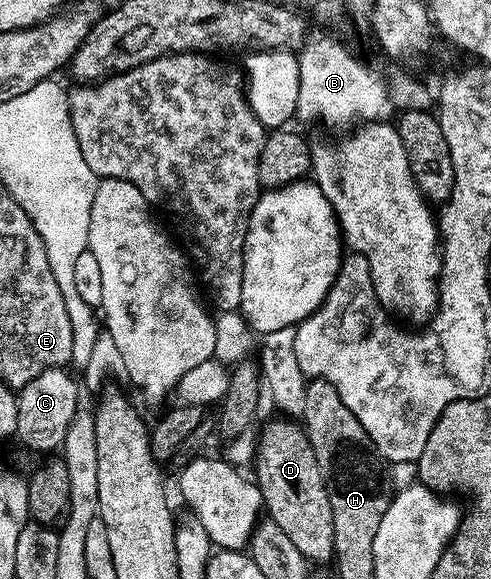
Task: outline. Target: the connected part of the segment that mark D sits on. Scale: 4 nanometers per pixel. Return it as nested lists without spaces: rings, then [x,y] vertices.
[[[273,417],[265,423],[256,440],[257,476],[255,482],[262,493],[264,510],[268,518],[287,538],[303,557],[317,563],[334,562],[335,525],[331,517],[331,501],[325,488],[325,478],[315,461],[315,449],[307,437],[304,426],[289,417]]]

